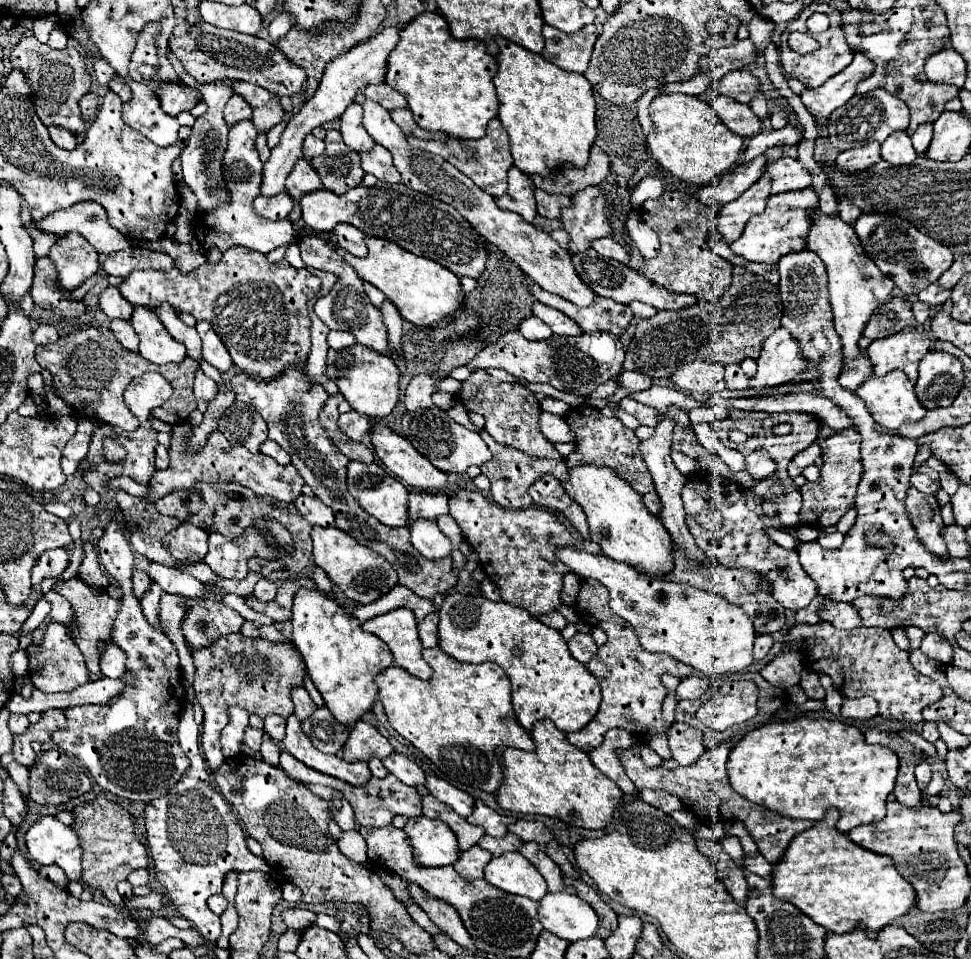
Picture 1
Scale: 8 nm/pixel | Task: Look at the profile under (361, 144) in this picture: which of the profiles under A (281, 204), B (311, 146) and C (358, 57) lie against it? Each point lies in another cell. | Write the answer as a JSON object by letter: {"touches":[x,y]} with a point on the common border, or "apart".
{"A":"apart","B":"apart","C":{"touches":[346,108]}}

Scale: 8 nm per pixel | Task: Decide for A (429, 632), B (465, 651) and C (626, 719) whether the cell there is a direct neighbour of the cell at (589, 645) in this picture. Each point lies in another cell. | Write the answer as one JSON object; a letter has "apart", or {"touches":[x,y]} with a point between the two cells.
{"A":"apart","B":{"touches":[573,656]},"C":{"touches":[593,656]}}

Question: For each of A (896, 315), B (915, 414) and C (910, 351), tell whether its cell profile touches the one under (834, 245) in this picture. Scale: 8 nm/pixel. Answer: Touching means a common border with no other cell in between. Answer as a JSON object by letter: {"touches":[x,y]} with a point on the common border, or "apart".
{"A":{"touches":[872,314]},"B":{"touches":[862,382]},"C":{"touches":[870,362]}}

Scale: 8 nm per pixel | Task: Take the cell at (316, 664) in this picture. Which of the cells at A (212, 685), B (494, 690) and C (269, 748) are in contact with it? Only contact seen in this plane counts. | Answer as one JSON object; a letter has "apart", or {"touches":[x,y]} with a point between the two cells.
{"A":{"touches":[300,654]},"B":{"touches":[376,683]},"C":"apart"}

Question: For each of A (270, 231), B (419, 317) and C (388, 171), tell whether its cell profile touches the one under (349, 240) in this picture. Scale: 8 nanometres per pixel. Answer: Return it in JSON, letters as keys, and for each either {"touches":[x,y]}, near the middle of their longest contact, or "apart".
{"A":"apart","B":{"touches":[353,254]},"C":"apart"}

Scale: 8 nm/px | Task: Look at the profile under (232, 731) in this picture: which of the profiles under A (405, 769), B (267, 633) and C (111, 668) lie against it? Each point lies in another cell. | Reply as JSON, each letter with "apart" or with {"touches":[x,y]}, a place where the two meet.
{"A":"apart","B":"apart","C":"apart"}

